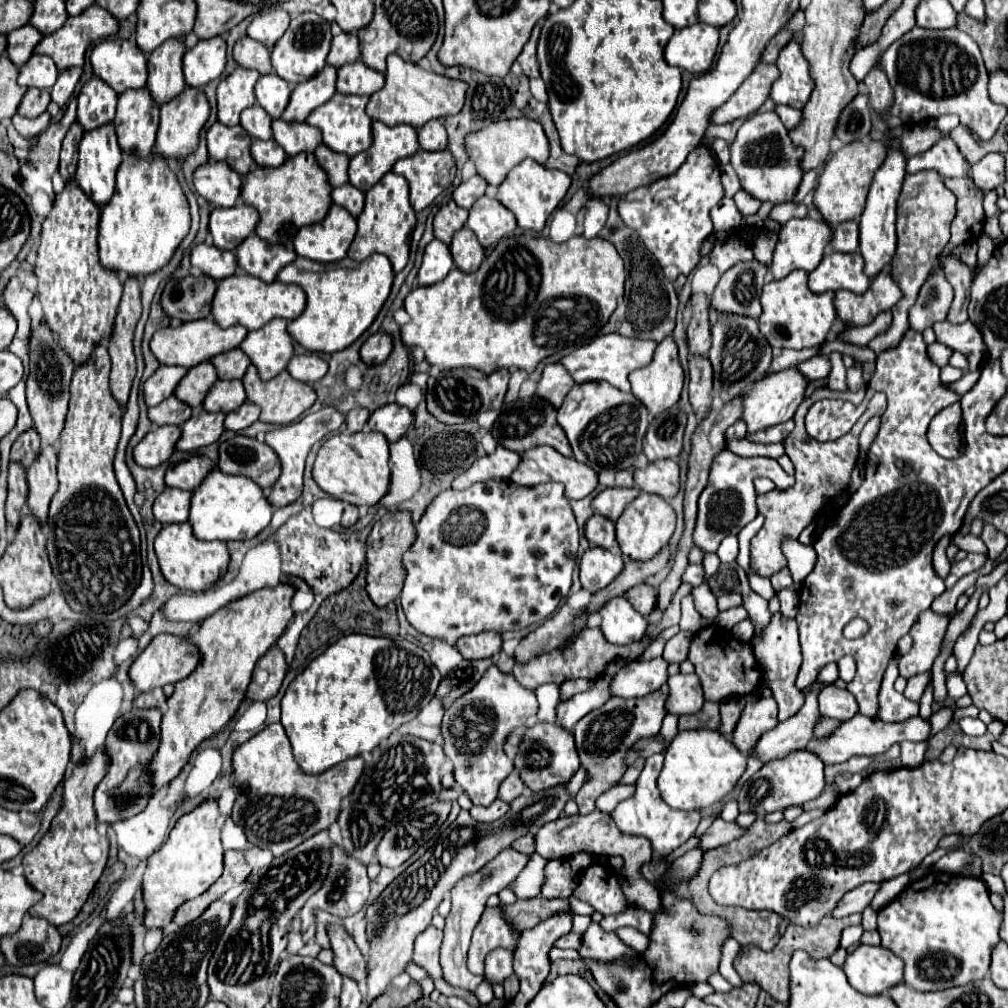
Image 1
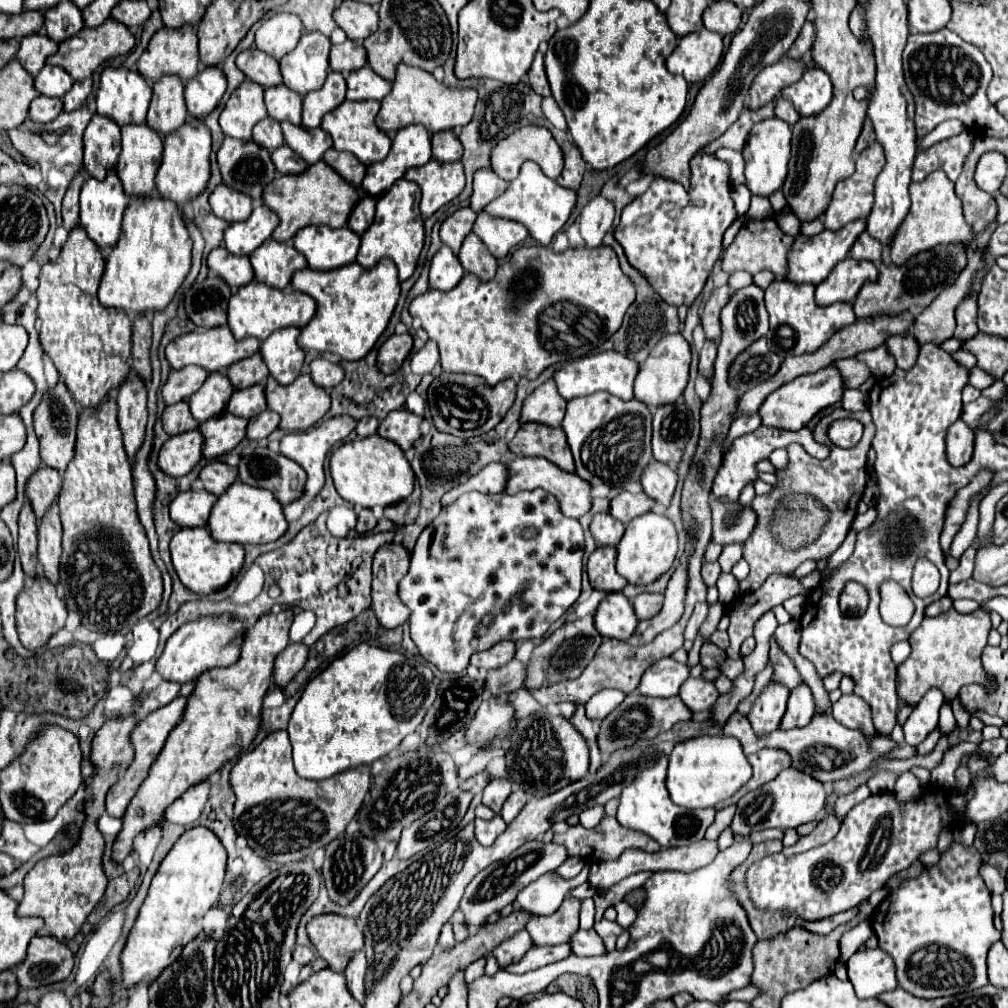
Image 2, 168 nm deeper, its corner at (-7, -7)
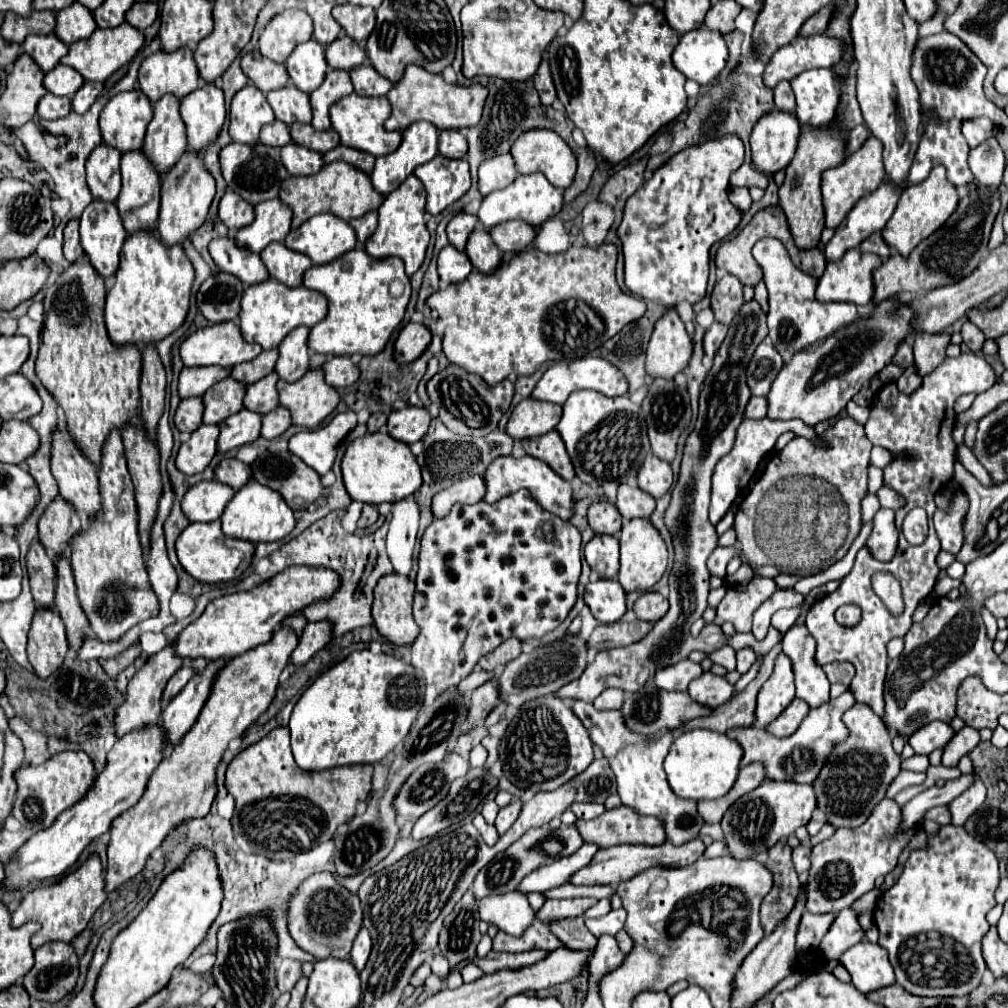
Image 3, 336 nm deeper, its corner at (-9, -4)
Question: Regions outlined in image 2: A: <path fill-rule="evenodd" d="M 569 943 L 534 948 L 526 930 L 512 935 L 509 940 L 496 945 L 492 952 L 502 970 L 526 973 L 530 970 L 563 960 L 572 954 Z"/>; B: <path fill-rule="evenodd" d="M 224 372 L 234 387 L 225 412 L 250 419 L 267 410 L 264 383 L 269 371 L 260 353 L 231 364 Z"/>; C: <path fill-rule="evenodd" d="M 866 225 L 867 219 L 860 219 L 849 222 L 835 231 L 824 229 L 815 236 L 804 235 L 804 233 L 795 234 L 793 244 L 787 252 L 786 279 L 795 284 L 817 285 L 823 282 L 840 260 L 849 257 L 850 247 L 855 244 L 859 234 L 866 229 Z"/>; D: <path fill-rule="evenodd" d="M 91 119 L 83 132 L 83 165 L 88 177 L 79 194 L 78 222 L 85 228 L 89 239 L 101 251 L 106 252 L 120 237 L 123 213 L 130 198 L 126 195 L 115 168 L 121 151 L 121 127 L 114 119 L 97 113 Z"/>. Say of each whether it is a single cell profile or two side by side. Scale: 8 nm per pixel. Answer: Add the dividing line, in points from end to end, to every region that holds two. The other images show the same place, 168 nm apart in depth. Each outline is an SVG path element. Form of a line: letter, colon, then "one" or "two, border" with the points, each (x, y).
A: two, border (532, 946), (517, 962), (505, 968)
B: two, border (263, 384), (261, 382), (254, 383), (246, 387), (234, 389)
C: one
D: two, border (114, 168), (112, 167), (101, 179), (94, 178), (90, 174), (88, 176)

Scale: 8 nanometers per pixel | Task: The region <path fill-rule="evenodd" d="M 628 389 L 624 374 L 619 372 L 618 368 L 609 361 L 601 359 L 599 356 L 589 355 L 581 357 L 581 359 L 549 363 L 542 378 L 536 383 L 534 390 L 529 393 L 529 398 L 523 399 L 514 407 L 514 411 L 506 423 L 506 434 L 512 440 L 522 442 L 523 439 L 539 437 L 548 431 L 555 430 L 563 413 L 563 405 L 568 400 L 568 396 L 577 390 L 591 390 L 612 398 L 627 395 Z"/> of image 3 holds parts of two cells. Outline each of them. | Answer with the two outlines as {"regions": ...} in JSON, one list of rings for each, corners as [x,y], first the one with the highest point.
{"regions":[[[[589,355],[571,361],[549,363],[542,378],[536,383],[534,390],[529,393],[529,399],[563,406],[568,400],[568,396],[577,390],[591,390],[612,398],[627,395],[628,389],[626,378],[618,368],[599,356]]],[[[523,399],[516,404],[506,423],[506,434],[512,440],[521,442],[523,439],[545,435],[555,430],[562,413],[563,406]]]]}

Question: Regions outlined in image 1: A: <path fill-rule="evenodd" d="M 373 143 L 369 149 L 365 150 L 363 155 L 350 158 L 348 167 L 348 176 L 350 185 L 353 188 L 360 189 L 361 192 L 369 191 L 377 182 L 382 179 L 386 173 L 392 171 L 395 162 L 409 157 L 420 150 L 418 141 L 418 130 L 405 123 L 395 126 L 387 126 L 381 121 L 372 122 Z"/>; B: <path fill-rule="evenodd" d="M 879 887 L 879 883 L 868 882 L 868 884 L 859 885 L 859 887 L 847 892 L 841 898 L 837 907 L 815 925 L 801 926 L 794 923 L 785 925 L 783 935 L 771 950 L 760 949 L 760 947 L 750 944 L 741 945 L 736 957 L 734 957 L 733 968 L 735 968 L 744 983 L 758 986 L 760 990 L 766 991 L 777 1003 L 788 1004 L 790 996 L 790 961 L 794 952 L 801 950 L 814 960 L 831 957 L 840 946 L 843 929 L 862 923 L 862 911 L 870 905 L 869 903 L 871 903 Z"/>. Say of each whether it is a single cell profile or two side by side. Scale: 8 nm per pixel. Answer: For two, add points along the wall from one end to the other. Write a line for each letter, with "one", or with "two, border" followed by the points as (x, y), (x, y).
A: one
B: two, border (830, 913), (835, 918), (841, 918), (852, 912), (859, 912), (861, 914)

